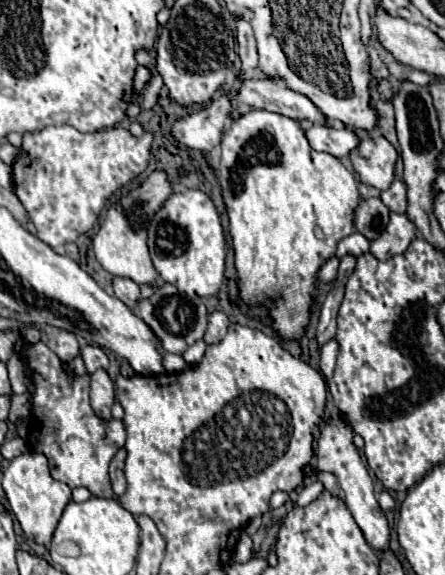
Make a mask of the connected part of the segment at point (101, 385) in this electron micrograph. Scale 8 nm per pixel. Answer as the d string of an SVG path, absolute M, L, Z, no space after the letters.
M104 369L92 373L90 383L90 403L98 417L112 419L112 405L114 405L114 383L110 381Z

